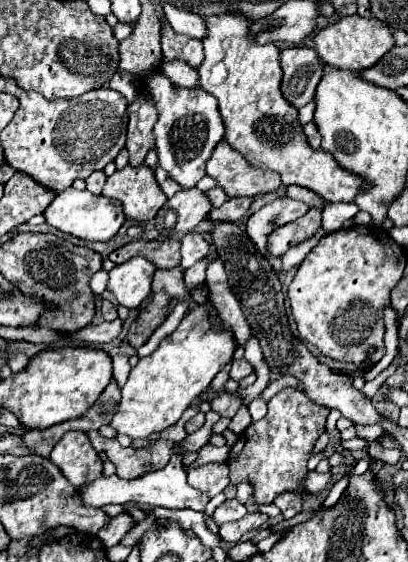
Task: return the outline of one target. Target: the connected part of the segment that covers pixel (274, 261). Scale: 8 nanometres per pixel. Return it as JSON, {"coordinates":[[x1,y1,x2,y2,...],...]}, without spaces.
{"coordinates":[[280,197,268,205,264,205,262,209,258,209,250,219,248,219,248,237,252,239,252,243,256,245,256,249,268,259,273,270,279,274,282,267,281,258,268,255,266,249,266,239,268,235,276,229,282,227,290,221,296,221,298,217,306,215,310,211,310,207,304,201,296,201,290,197]]}

